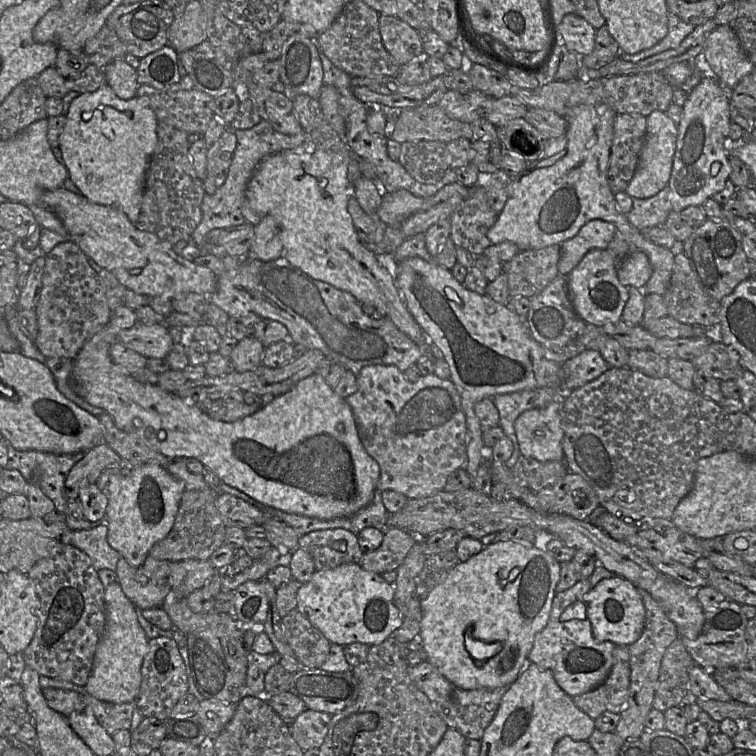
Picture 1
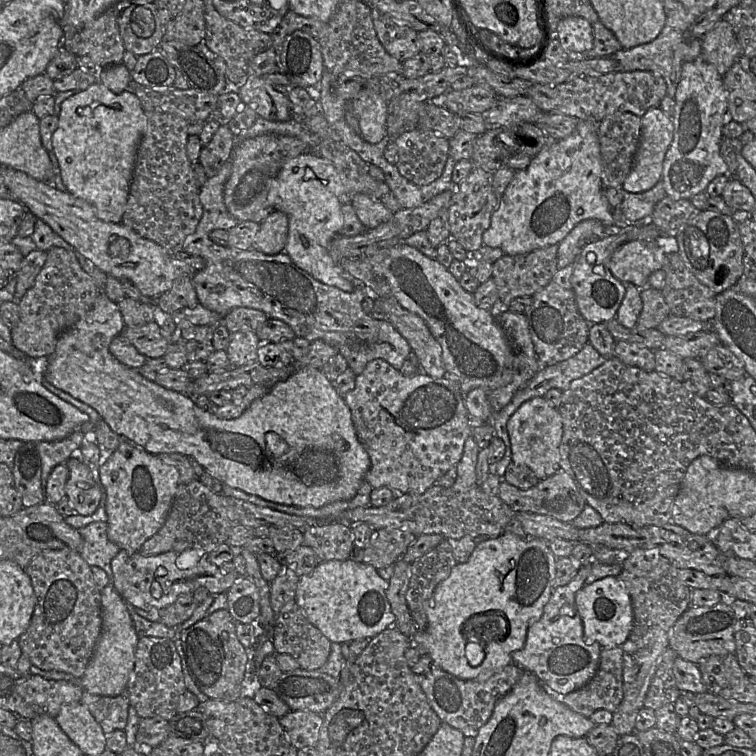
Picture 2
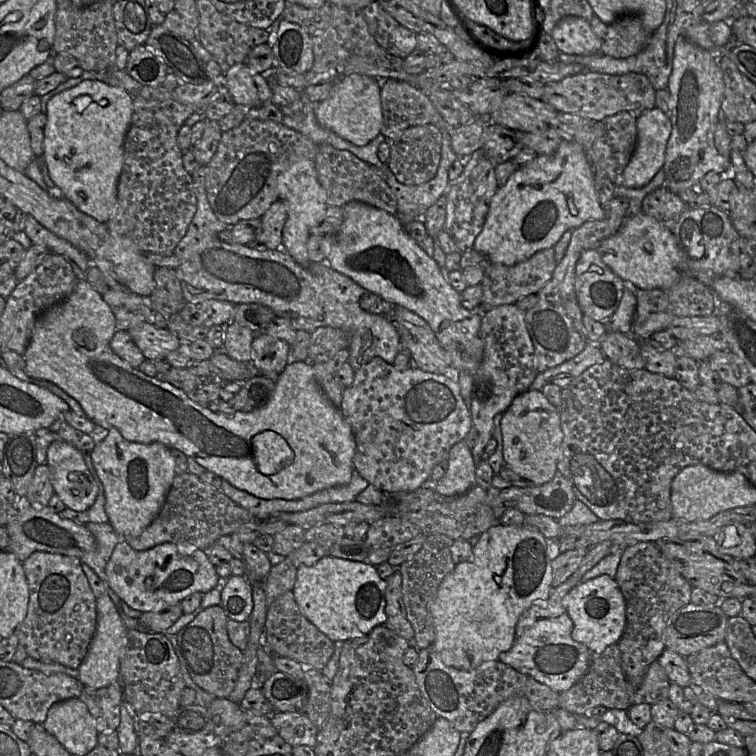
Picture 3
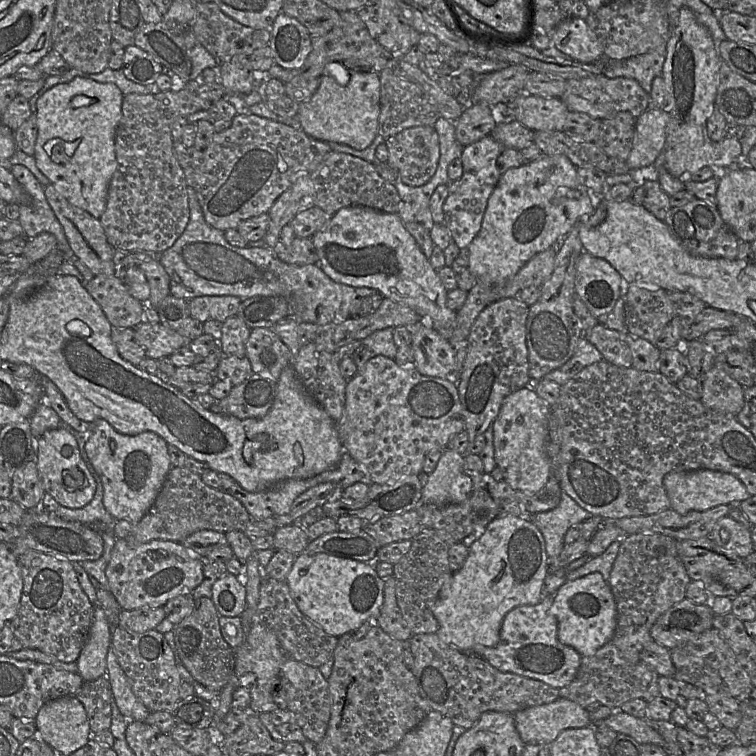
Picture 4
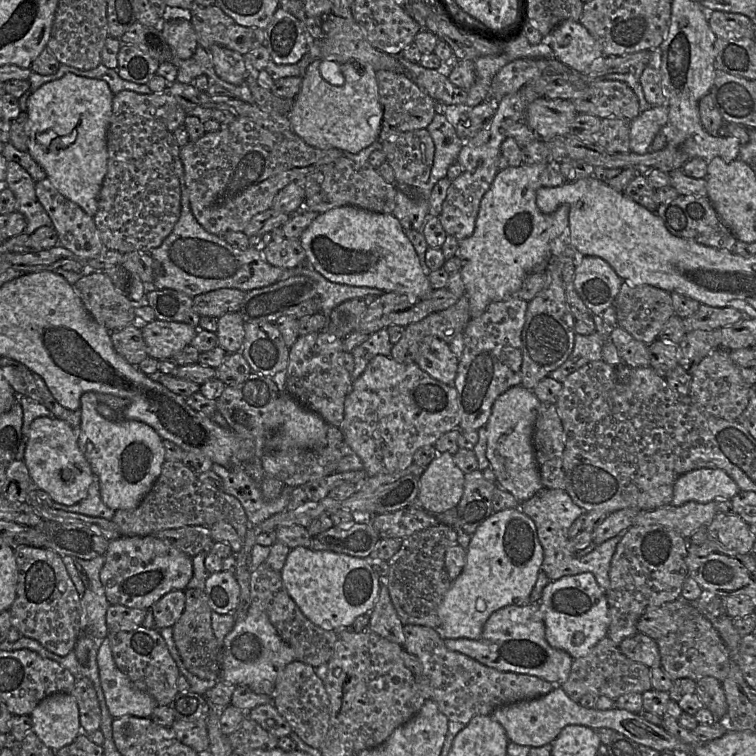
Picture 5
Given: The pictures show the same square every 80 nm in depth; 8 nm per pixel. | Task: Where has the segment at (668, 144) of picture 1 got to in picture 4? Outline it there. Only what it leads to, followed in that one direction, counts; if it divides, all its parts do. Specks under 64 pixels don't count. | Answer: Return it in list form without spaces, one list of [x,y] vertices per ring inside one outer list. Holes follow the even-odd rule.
[[[653,108],[636,118],[632,149],[626,163],[630,169],[652,165],[663,152],[669,114]]]

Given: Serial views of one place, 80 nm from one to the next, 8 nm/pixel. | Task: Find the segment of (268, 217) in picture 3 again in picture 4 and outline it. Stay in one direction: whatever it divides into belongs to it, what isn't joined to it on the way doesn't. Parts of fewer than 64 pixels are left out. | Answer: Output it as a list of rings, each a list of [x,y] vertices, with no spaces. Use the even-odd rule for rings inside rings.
[[[291,188],[277,198],[268,211],[270,224],[263,238],[269,248],[273,248],[279,242],[282,228],[289,224],[301,209],[302,201]]]

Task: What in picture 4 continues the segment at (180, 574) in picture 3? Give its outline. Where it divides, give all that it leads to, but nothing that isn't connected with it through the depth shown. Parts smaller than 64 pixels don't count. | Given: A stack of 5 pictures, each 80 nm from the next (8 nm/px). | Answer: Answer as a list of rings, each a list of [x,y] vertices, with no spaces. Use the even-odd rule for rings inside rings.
[[[117,538],[105,575],[108,587],[123,610],[160,608],[180,594],[192,593],[203,581],[202,557],[180,542],[152,540],[133,544]]]

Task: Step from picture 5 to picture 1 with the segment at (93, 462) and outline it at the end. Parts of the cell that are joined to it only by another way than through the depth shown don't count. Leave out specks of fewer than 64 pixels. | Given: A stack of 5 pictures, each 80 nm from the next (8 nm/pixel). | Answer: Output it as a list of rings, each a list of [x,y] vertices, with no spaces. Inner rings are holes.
[[[156,464],[134,467],[129,474],[112,475],[106,491],[108,503],[105,513],[109,545],[131,566],[141,566],[152,546],[172,529],[185,490],[181,480]]]

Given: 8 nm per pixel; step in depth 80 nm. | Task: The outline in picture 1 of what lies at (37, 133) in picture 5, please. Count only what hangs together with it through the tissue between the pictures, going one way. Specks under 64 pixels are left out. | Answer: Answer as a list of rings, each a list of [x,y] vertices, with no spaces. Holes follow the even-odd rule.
[[[107,84],[94,92],[79,94],[69,106],[66,123],[59,137],[62,163],[68,170],[68,178],[89,201],[117,206],[135,223],[141,209],[146,170],[158,142],[157,126],[158,119],[149,102],[138,95],[123,100]]]

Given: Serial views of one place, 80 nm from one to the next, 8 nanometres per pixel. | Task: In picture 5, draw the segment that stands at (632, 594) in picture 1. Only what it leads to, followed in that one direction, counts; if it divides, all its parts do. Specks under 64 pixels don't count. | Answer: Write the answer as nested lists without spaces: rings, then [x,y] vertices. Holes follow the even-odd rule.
[[[584,572],[550,581],[543,589],[540,604],[543,606],[545,638],[550,646],[567,652],[573,659],[587,656],[595,645],[608,634],[610,625],[606,591],[597,583],[594,575]]]

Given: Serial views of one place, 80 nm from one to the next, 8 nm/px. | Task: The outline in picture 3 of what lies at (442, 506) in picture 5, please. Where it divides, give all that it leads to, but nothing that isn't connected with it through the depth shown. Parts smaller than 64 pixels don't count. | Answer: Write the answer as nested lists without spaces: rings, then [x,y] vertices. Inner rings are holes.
[[[464,441],[456,443],[449,451],[445,461],[447,470],[434,484],[434,489],[441,495],[460,495],[476,484],[476,463],[472,451]]]

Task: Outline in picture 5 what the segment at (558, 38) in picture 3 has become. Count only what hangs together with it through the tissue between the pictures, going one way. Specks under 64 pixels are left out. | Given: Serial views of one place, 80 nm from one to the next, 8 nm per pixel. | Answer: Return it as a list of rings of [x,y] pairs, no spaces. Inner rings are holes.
[[[580,21],[562,22],[551,34],[543,37],[542,42],[549,44],[554,57],[576,73],[588,72],[589,67],[606,57]]]

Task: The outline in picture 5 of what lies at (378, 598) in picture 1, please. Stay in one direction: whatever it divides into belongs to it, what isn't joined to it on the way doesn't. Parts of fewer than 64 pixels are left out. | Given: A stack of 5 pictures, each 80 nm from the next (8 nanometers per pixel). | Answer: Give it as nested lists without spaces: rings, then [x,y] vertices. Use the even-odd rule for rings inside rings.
[[[296,547],[290,550],[281,576],[289,596],[312,623],[325,630],[337,631],[351,627],[358,616],[370,614],[375,606],[381,578],[372,568],[372,560]]]

